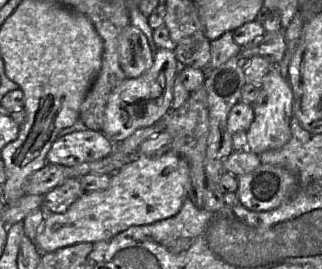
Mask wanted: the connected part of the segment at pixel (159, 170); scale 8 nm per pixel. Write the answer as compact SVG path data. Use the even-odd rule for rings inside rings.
M171 150L158 157L138 155L131 163L112 174L107 189L85 192L64 213L46 213L46 220L34 243L41 253L48 253L78 243L106 241L131 226L148 225L175 216L188 194L189 166L185 159Z

